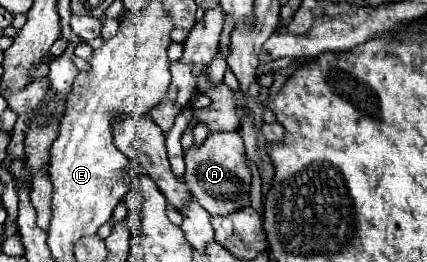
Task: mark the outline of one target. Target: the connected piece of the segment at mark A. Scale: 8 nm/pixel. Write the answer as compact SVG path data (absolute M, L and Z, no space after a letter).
M238 132L208 134L200 146L184 150L184 160L188 190L208 214L230 214L250 206L250 170L244 162L244 142Z

